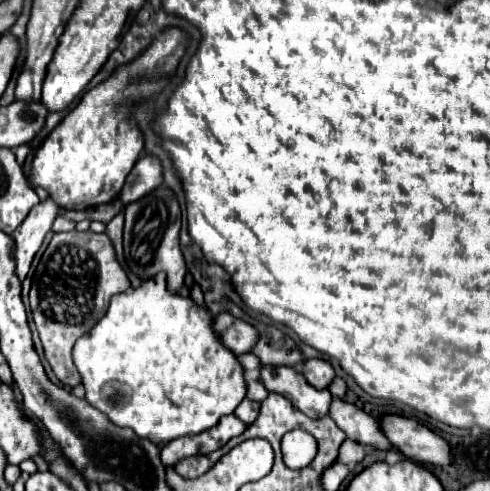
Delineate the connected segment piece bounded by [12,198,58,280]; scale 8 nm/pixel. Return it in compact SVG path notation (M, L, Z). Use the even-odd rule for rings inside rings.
M48 198L46 202L36 206L36 210L32 210L32 214L28 214L28 218L24 220L24 226L18 226L16 234L12 234L12 238L16 242L16 252L14 252L16 276L20 280L26 278L34 254L38 252L44 236L52 228L56 212L58 212L58 206Z

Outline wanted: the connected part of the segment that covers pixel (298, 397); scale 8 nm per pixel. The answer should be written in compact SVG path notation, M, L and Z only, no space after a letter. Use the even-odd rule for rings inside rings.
M264 366L260 368L260 378L270 392L290 400L308 418L318 420L330 414L332 394L328 390L308 386L308 382L304 382L296 370L288 366Z

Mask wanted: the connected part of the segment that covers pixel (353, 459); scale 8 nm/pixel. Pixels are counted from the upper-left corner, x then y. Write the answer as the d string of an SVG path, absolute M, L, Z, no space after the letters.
M346 440L342 446L340 446L340 454L338 454L338 460L340 464L358 464L360 460L364 458L364 446L360 446L358 442L354 444L352 440Z

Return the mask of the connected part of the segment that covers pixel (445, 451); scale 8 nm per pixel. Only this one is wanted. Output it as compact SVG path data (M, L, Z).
M390 414L384 416L382 426L392 446L398 448L406 458L432 466L446 466L452 462L448 442L430 428L426 428L424 424L412 418Z

